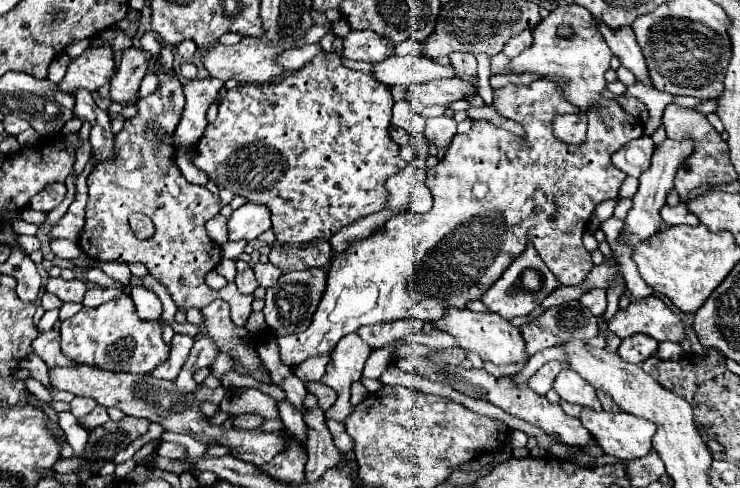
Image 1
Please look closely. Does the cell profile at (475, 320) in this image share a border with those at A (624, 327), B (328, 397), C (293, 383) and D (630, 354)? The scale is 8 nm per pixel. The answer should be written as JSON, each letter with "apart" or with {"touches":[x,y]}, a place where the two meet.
{"A":"apart","B":"apart","C":"apart","D":"apart"}

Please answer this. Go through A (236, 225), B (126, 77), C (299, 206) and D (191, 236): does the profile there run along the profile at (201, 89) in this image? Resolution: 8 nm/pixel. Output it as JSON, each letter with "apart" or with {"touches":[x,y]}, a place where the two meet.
{"A":"apart","B":"apart","C":{"touches":[201,135]},"D":{"touches":[180,117]}}

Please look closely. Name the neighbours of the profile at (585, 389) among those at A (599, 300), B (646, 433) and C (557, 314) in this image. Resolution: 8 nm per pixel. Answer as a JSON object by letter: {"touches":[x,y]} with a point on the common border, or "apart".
{"A":"apart","B":{"touches":[592,409]},"C":"apart"}

